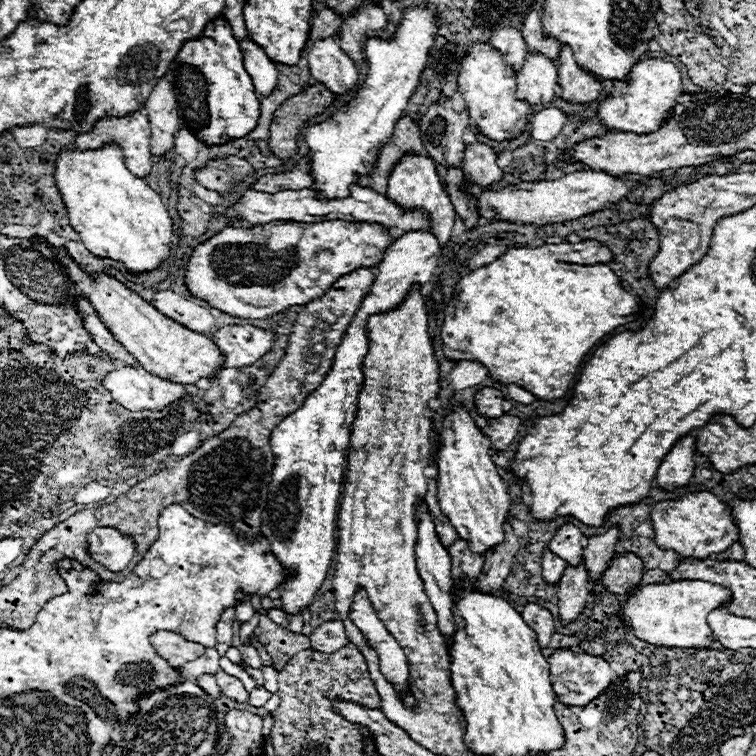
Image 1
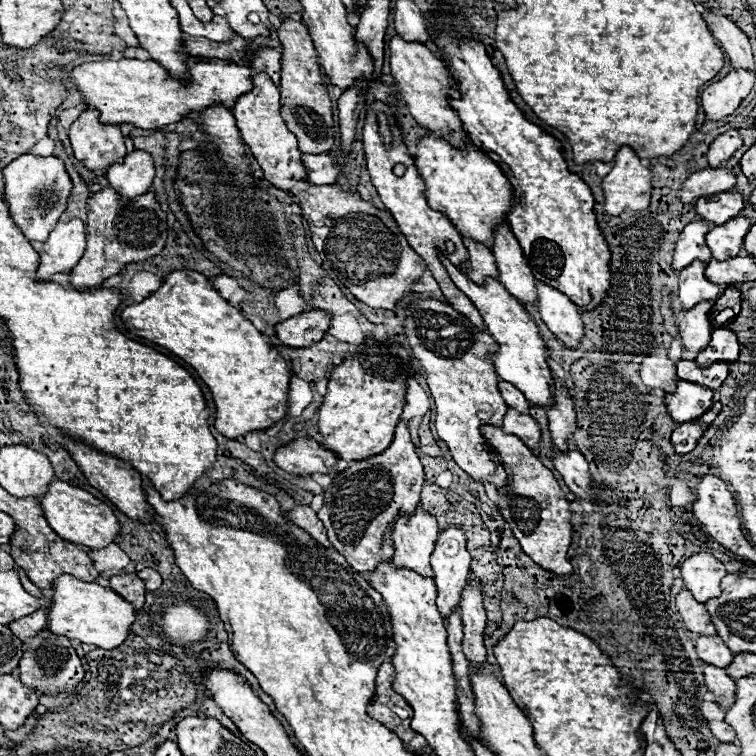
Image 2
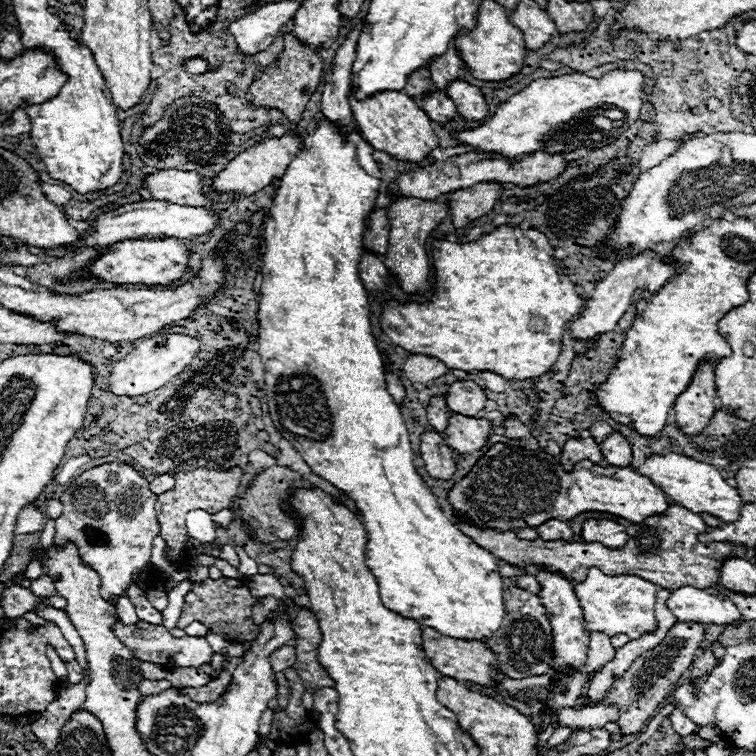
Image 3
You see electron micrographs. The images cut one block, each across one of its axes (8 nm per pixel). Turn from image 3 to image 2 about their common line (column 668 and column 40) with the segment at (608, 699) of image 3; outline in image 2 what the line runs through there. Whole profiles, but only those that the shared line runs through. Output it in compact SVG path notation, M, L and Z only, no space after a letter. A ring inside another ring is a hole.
M48 628L40 630L34 638L26 638L22 642L22 650L24 654L18 664L20 680L26 686L36 688L40 694L52 694L56 690L74 690L84 676L80 658L76 656L72 642L68 638L60 638L58 634L52 634Z

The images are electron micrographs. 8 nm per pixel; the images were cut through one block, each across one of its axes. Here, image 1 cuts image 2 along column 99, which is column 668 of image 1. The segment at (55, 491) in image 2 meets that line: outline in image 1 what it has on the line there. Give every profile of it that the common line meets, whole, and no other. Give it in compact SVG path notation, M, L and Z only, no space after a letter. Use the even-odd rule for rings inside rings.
M684 492L678 500L662 500L652 506L650 522L658 548L676 550L682 558L706 558L738 540L738 528L732 522L730 508L710 492Z

